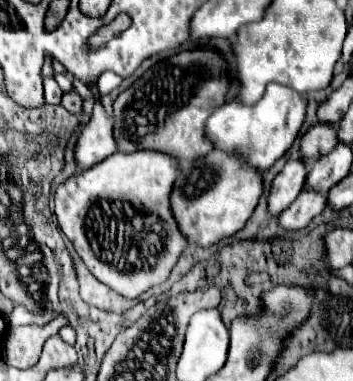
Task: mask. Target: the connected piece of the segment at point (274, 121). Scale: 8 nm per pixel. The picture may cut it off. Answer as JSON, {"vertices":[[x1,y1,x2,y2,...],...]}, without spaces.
{"vertices":[[271,82,263,98,253,106,239,102,239,98,219,106,207,120,207,136,211,142,215,142,215,148,231,154,235,152,257,170,269,170,295,142,305,120,305,110,307,102,303,94,289,86]]}

